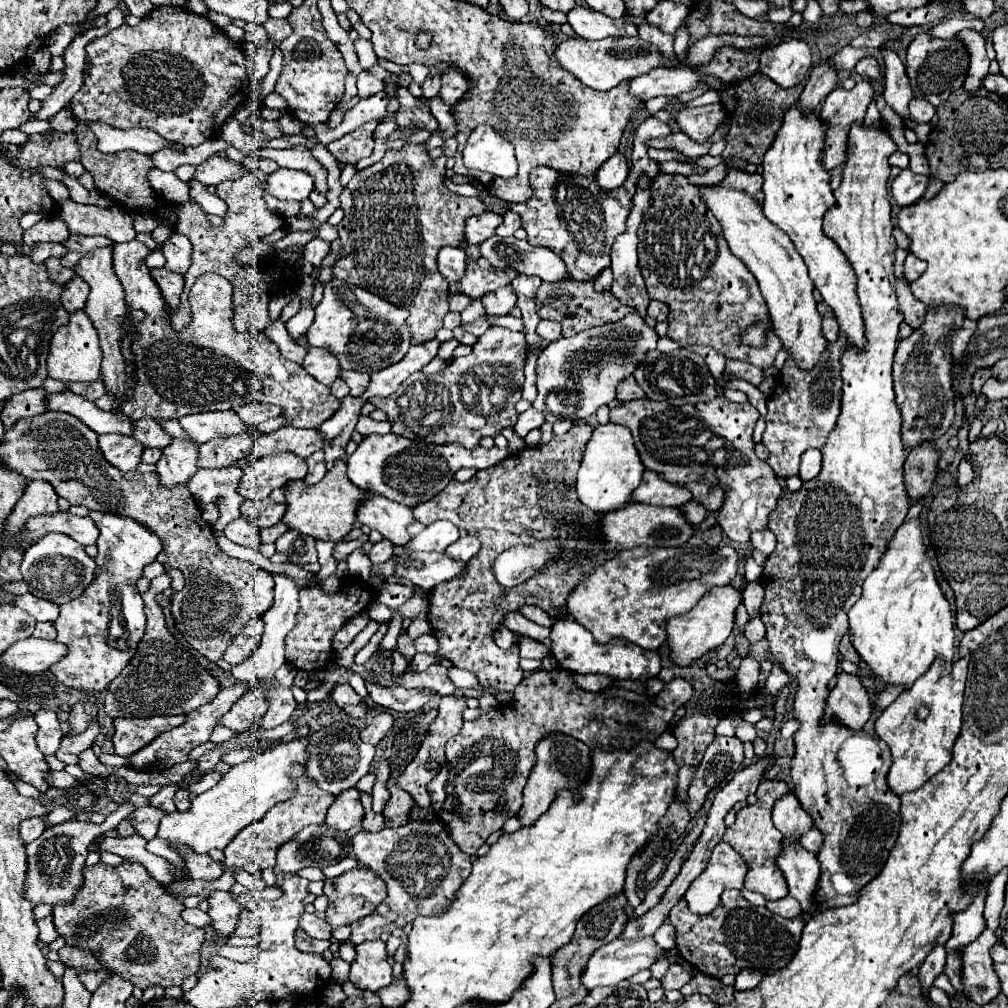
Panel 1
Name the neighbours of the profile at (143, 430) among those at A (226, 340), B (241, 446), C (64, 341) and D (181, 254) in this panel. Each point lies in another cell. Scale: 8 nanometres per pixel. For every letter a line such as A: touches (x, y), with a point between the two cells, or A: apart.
A: touches (144, 418)
B: apart
C: apart
D: apart

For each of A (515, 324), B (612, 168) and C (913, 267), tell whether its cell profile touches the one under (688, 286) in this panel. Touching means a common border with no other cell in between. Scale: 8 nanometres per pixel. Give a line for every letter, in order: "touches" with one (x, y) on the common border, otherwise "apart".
A: apart
B: apart
C: apart

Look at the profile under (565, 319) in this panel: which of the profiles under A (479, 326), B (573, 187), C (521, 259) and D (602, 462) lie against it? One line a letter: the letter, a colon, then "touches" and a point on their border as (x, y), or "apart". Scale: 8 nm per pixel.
A: apart
B: touches (581, 281)
C: touches (556, 283)
D: apart

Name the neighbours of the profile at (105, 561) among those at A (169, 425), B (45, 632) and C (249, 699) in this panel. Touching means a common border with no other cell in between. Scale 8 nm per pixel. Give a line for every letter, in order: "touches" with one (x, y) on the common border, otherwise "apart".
A: apart
B: touches (54, 630)
C: apart

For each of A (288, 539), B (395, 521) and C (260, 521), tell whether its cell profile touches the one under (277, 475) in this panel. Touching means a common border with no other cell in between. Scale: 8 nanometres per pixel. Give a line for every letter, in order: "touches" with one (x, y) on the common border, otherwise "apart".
A: apart
B: apart
C: touches (256, 499)

